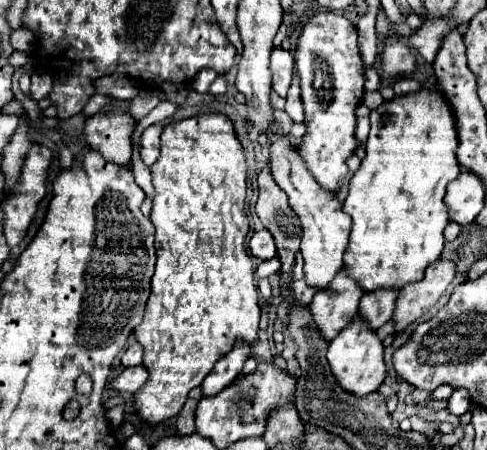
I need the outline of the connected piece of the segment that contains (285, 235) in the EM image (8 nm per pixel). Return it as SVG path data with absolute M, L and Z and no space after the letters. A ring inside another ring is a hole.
M265 166L259 172L257 184L259 184L259 198L257 198L255 212L257 212L259 220L263 222L263 226L275 238L277 254L283 262L281 274L291 272L293 264L295 264L293 254L295 255L300 250L301 222L297 218L297 214L291 210L285 192L273 180L269 166ZM292 235L296 235L296 238ZM281 252L285 252L285 254L281 254ZM289 252L291 254L288 254Z

